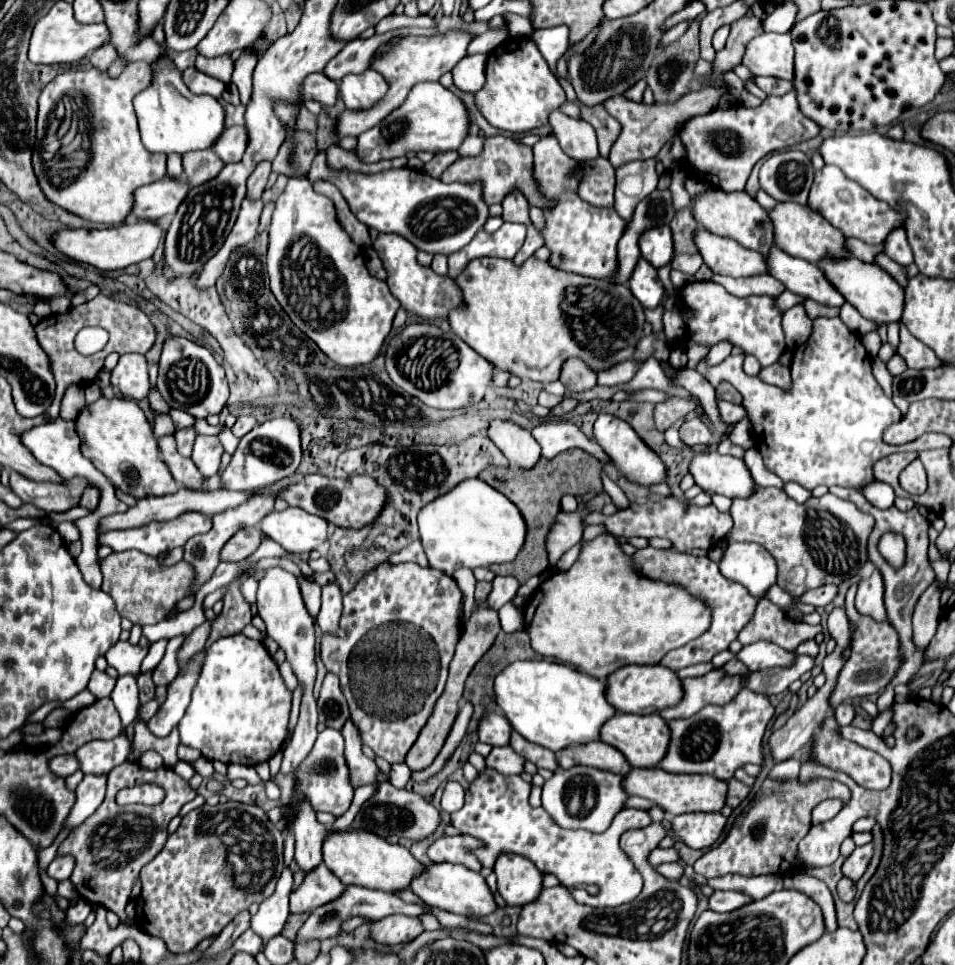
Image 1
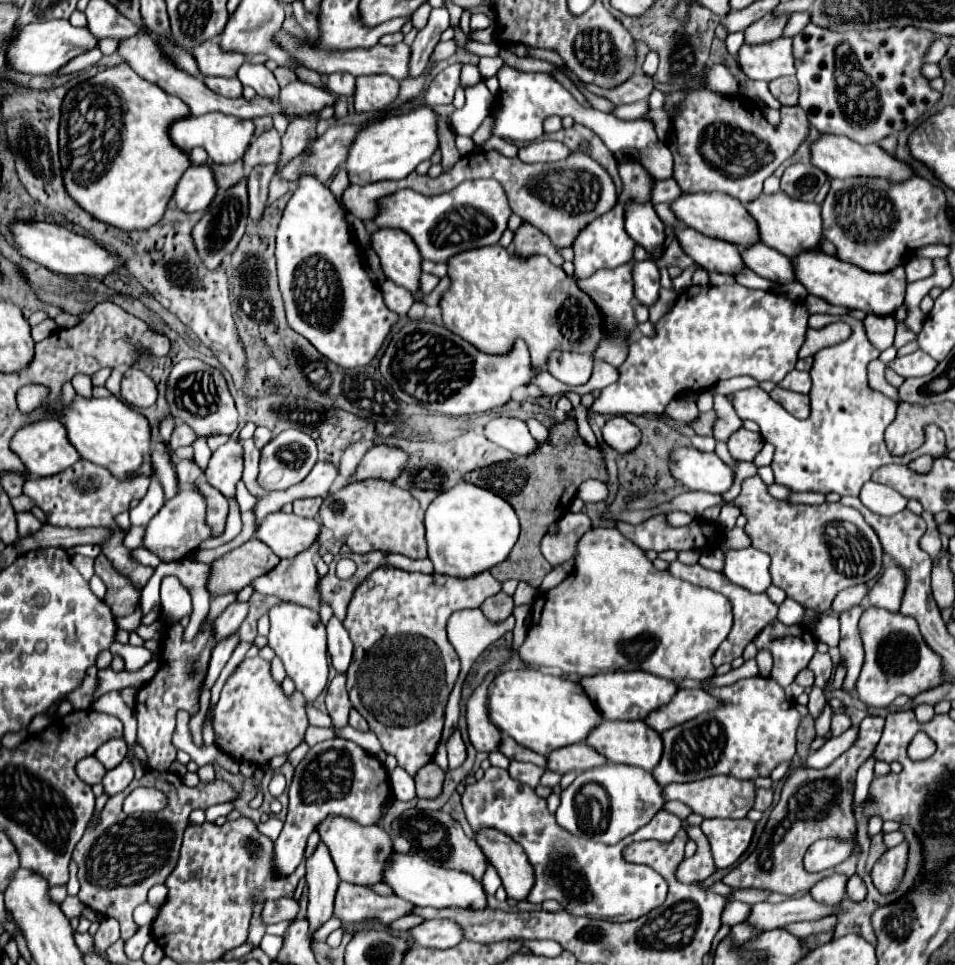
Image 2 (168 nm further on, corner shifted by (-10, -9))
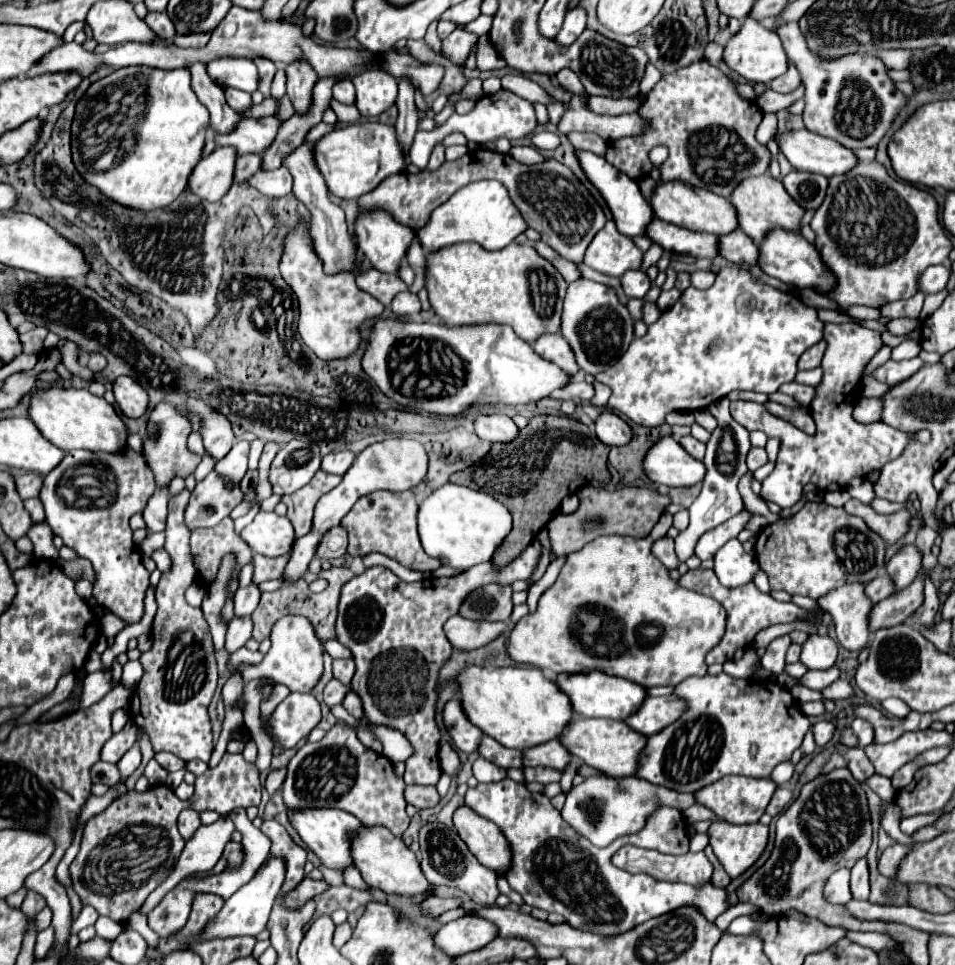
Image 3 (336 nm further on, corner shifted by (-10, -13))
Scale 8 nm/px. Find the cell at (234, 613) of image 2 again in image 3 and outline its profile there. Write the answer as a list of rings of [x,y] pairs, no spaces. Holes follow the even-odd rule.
[[[251,583],[247,587],[239,587],[235,593],[235,615],[237,617],[251,615],[259,603],[259,597],[261,597],[261,589],[257,583]]]

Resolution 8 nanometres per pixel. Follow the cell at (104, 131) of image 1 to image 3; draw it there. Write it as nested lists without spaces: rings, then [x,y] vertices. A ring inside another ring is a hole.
[[[123,67],[105,77],[105,89],[99,87],[91,85],[75,109],[71,127],[75,167],[87,183],[125,207],[141,211],[167,207],[187,187],[209,127],[209,111],[191,89],[189,71]]]

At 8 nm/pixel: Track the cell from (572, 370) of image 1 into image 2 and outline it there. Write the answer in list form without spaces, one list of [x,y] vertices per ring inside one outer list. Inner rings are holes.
[[[551,353],[547,363],[549,373],[565,385],[585,385],[593,373],[593,359],[579,353]]]

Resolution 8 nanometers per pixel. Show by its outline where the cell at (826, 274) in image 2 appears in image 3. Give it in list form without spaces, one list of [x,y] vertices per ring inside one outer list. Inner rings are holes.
[[[773,229],[771,233],[767,233],[765,241],[761,241],[759,249],[761,249],[761,257],[757,259],[757,265],[769,277],[781,279],[783,283],[795,285],[799,289],[813,287],[813,289],[829,291],[829,289],[835,287],[835,277],[823,265],[817,249],[805,237],[801,237],[799,233],[787,233],[785,229]]]

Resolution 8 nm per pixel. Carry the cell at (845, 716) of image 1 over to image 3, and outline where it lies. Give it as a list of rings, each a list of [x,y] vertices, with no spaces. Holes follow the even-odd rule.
[[[827,719],[815,721],[811,731],[813,731],[813,737],[815,737],[817,747],[825,747],[825,745],[827,745],[827,743],[831,743],[831,741],[833,741],[833,737],[835,737],[835,727],[833,727],[833,723],[831,723],[831,721],[827,721]]]

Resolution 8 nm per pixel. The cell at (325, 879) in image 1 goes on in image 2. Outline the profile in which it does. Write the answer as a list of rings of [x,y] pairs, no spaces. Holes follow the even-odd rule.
[[[339,883],[333,917],[341,919],[343,923],[363,923],[375,919],[387,925],[407,915],[411,909],[413,905],[401,897],[381,897],[371,887]]]

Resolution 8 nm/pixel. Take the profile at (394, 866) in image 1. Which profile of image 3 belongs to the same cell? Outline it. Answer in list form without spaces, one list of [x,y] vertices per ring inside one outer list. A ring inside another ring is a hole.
[[[287,809],[287,817],[303,843],[321,859],[325,867],[343,869],[351,865],[351,837],[361,827],[361,821],[341,809]]]

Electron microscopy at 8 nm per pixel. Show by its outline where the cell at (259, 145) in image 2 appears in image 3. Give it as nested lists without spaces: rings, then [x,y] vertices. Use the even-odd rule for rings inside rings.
[[[311,143],[301,145],[299,149],[295,149],[283,163],[289,173],[293,175],[293,193],[305,203],[305,207],[311,213],[311,221],[309,221],[309,233],[313,237],[313,251],[317,253],[317,257],[321,257],[323,261],[323,269],[325,273],[343,273],[349,271],[353,275],[357,275],[361,269],[365,269],[365,265],[357,265],[357,245],[347,229],[345,223],[345,213],[339,205],[333,205],[329,201],[329,191],[327,185],[319,173],[319,169],[313,163],[313,149]]]

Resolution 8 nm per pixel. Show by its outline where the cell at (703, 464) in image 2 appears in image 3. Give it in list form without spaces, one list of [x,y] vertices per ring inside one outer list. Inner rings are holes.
[[[671,435],[649,447],[643,469],[655,485],[667,487],[691,487],[705,477],[705,465],[693,459]]]

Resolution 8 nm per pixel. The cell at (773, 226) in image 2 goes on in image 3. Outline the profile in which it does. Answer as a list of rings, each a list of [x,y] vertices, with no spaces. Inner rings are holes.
[[[763,173],[761,177],[747,177],[745,181],[741,181],[741,185],[737,185],[737,189],[733,189],[729,201],[737,211],[739,229],[743,229],[757,245],[765,239],[765,233],[769,233],[775,227],[781,227],[787,231],[799,231],[801,217],[805,213],[789,197],[789,193],[785,193],[783,183],[779,179],[773,179],[769,173]]]

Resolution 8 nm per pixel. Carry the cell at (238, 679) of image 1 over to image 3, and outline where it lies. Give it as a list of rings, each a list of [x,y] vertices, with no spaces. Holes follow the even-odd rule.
[[[291,693],[269,717],[273,733],[283,749],[295,747],[321,721],[319,701],[311,693]]]

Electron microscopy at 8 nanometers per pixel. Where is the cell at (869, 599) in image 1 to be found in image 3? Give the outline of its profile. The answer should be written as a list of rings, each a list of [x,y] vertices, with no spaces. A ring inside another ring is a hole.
[[[903,545],[887,563],[887,573],[893,577],[897,589],[911,585],[917,571],[921,569],[921,551],[915,545]]]

